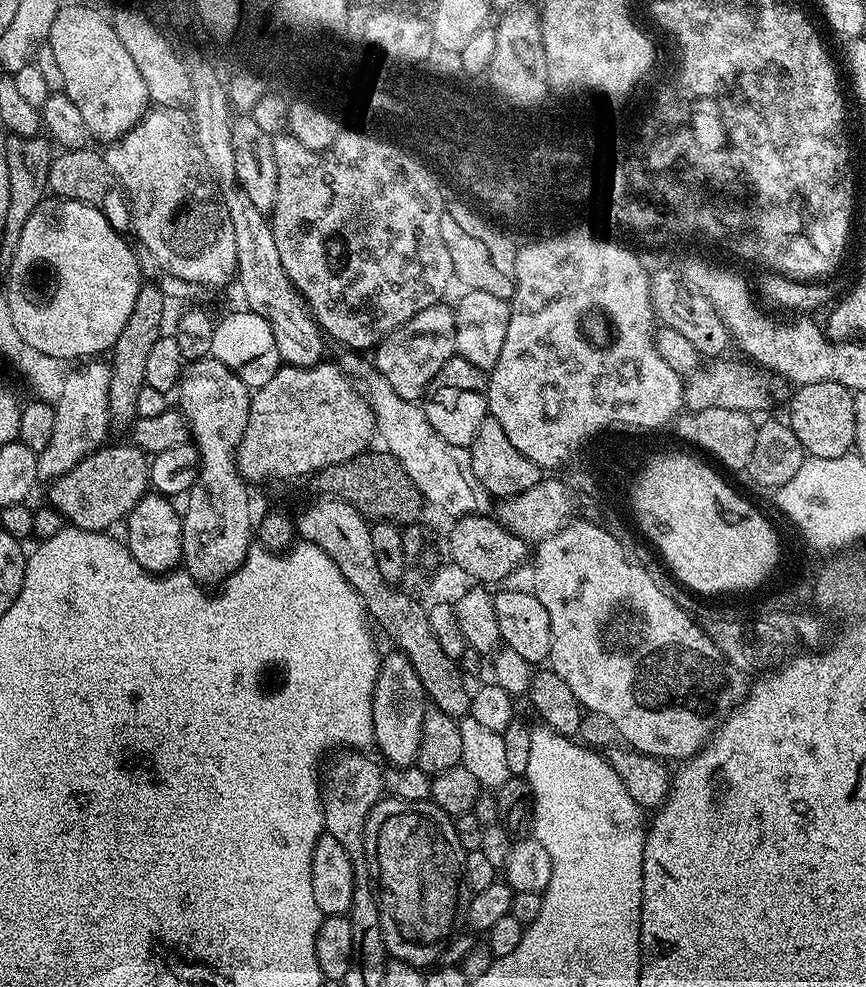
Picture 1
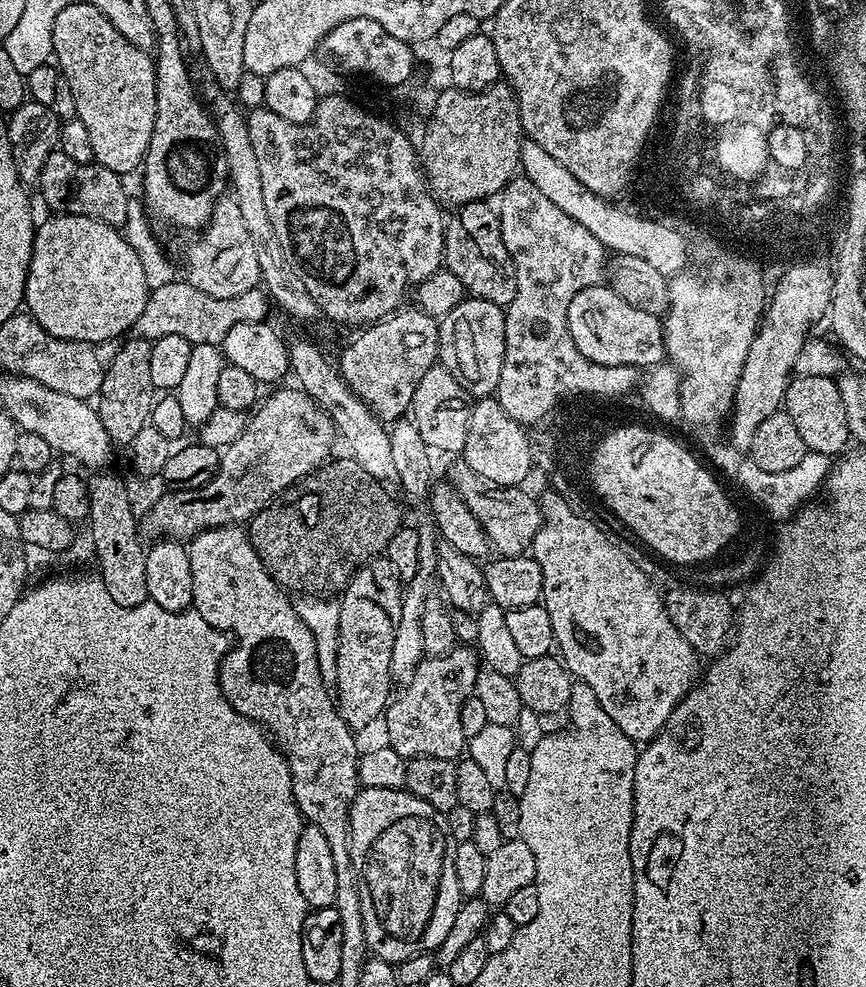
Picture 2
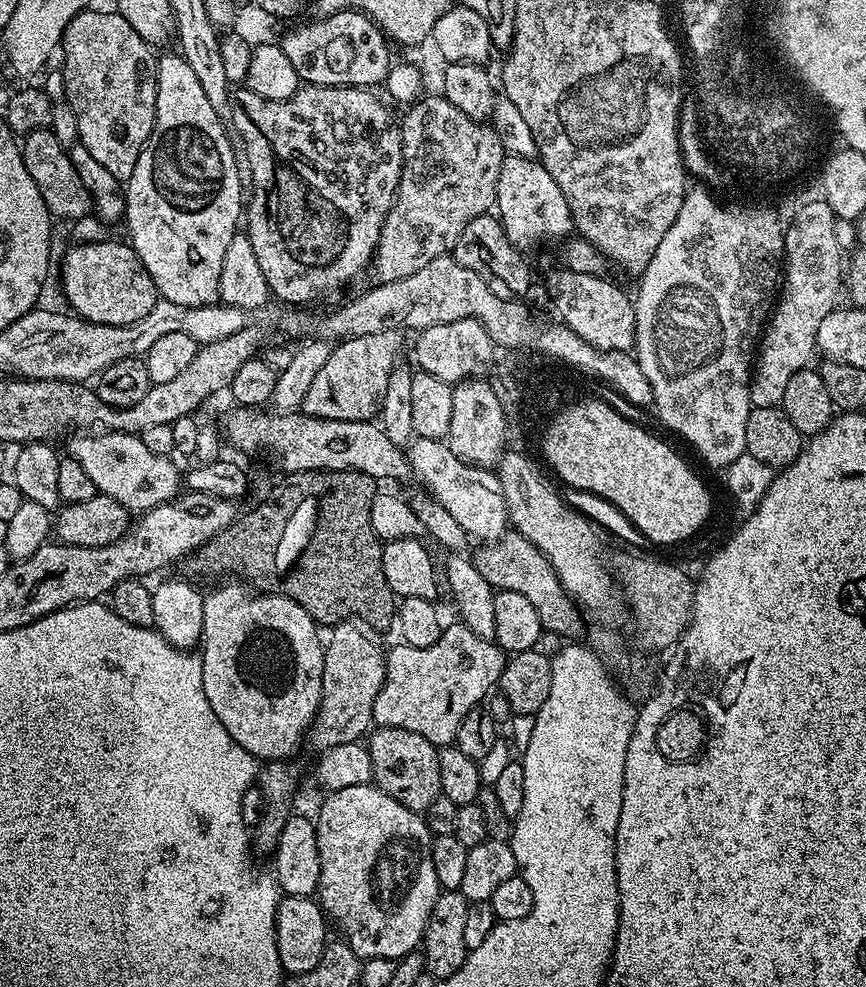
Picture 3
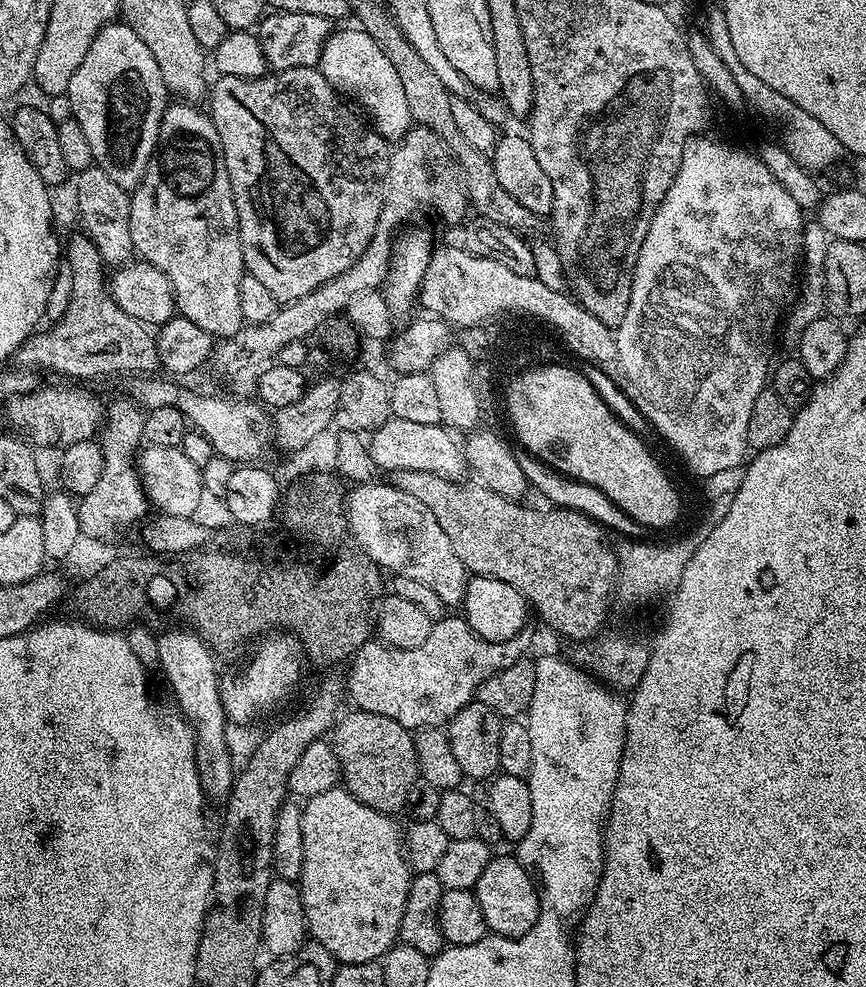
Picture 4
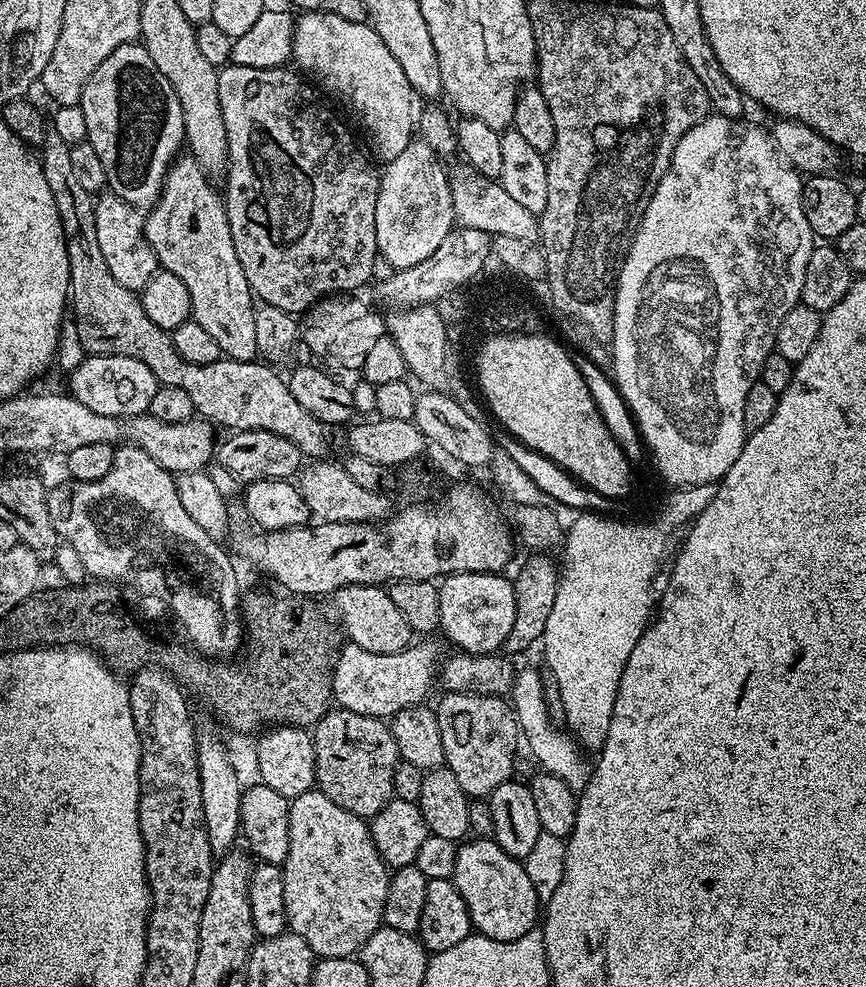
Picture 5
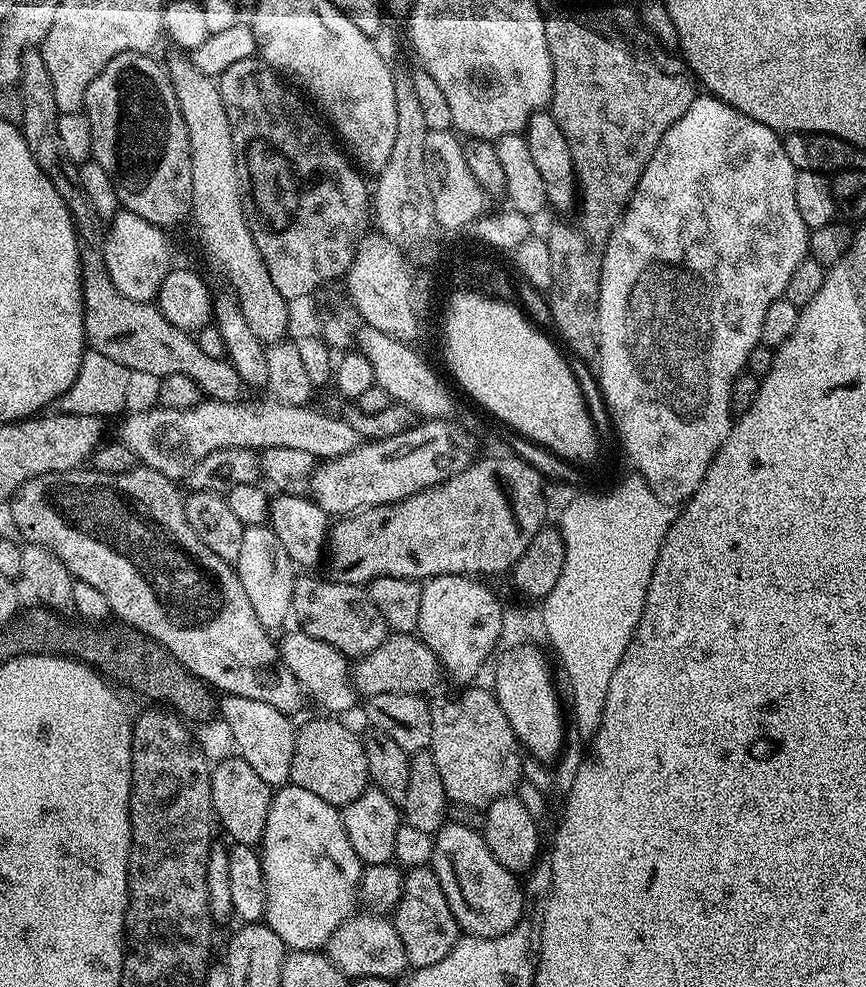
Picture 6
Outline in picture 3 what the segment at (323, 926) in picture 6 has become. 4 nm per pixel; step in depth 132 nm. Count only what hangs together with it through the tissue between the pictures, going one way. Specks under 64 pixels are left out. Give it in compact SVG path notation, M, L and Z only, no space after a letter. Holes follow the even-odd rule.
M375 783L346 786L346 790L328 792L325 797L320 813L314 816L320 855L318 903L325 917L335 927L336 924L340 927L339 935L344 943L351 946L356 956L364 960L401 960L421 947L428 920L442 891L432 861L434 837L428 828L427 819L421 813L402 806L402 802L390 798L390 794L376 787ZM391 840L392 869L376 868L384 847Z

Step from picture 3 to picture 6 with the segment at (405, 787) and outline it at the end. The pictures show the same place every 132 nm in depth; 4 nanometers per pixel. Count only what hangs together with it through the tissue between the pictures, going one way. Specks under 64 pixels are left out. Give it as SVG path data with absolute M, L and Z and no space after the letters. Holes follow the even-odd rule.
M320 714L317 720L308 720L296 728L294 762L291 763L288 775L289 781L302 786L302 790L310 790L310 794L318 794L322 802L337 806L354 802L370 786L366 750L361 733L347 728L340 720L343 719Z

